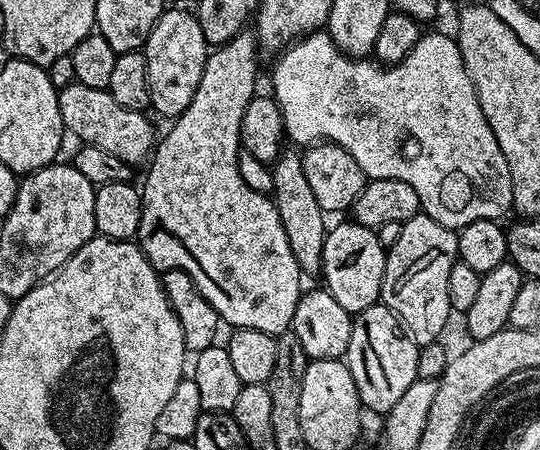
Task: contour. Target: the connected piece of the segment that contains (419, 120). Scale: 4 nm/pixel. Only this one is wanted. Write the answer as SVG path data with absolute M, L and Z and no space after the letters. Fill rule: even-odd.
M319 30L312 31L289 49L275 70L273 94L284 110L290 139L292 136L302 146L314 145L316 140L323 137L333 139L350 152L351 157L361 166L364 177L373 180L397 178L401 182L409 182L409 186L417 190L417 198L426 216L452 230L461 229L469 222L478 220L499 220L507 211L512 211L515 183L509 162L505 162L505 154L501 154L501 146L481 110L475 84L466 72L459 45L450 35L424 35L402 63L390 71L393 73L386 81L374 63L349 62L330 35ZM362 100L377 112L375 138L379 148L371 148L371 140L365 133L355 132L356 117L345 110L345 102Z

